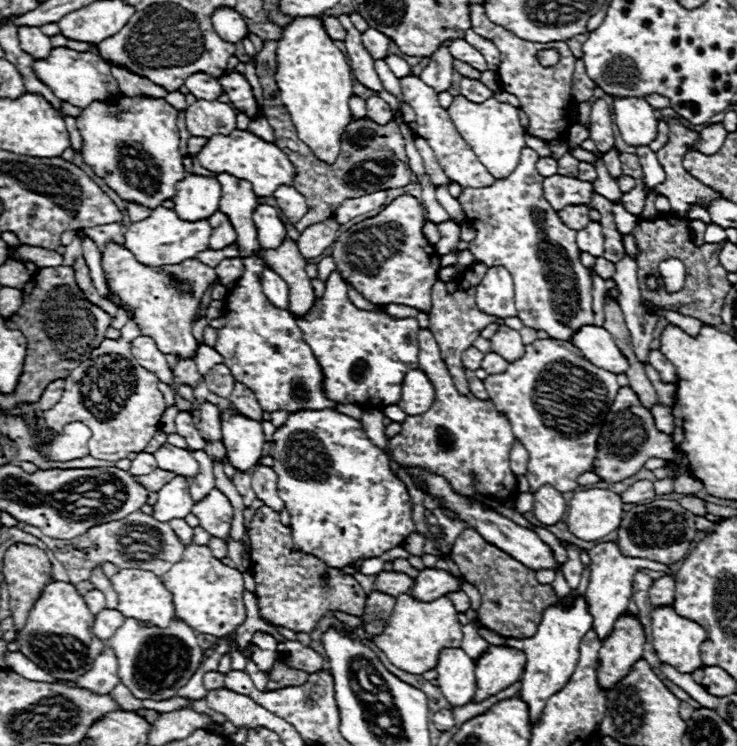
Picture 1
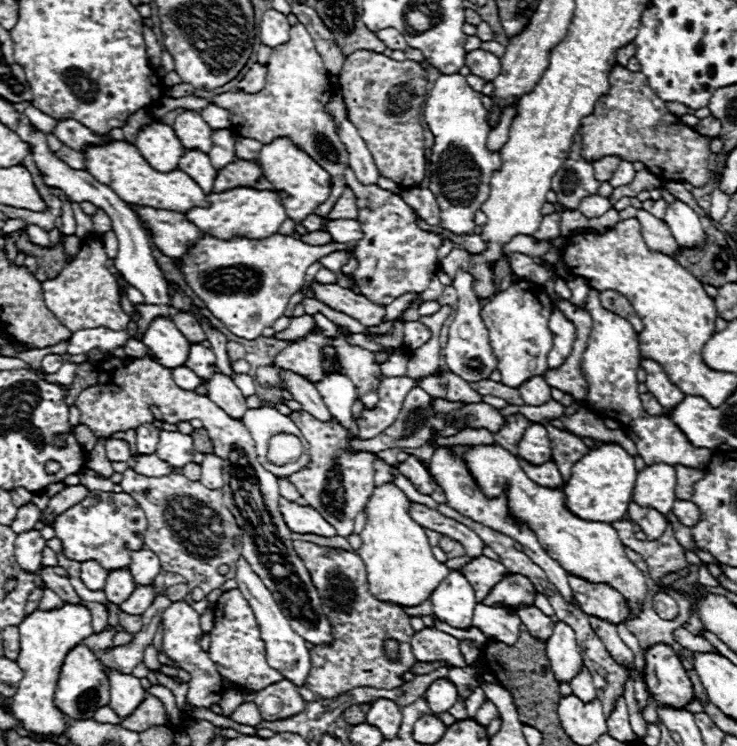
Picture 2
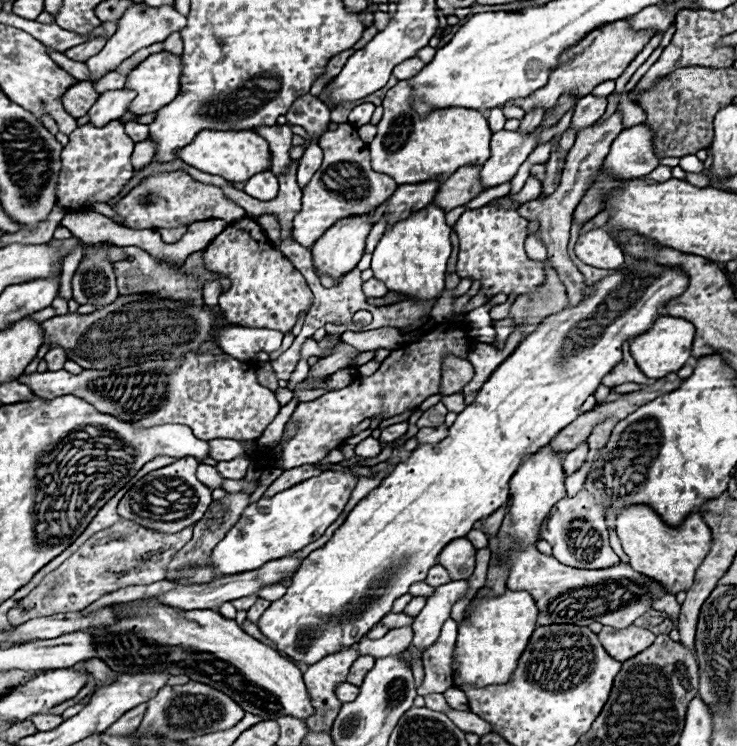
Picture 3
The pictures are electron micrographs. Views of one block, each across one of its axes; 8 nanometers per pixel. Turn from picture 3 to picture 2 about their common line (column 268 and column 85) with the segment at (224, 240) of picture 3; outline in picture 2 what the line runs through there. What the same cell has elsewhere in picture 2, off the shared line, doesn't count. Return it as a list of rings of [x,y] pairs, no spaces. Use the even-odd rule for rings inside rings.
[[[86,238],[86,242],[82,242],[80,246],[76,260],[66,264],[58,278],[42,282],[46,306],[50,308],[50,312],[54,312],[54,316],[58,316],[62,324],[66,324],[66,328],[70,328],[70,332],[98,326],[110,330],[124,330],[128,326],[128,314],[124,314],[120,308],[118,286],[114,276],[108,272],[106,260],[108,256],[102,242],[98,238]]]

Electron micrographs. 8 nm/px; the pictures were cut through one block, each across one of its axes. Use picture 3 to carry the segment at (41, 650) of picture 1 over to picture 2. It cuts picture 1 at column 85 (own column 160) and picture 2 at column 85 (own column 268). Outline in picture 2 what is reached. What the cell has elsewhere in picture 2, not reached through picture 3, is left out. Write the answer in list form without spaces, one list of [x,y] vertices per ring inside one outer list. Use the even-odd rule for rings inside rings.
[[[84,644],[74,646],[62,664],[62,674],[54,694],[56,708],[62,710],[72,720],[88,720],[92,718],[94,710],[98,710],[100,706],[106,706],[108,702],[110,702],[110,686],[108,686],[106,674],[102,672],[100,660]]]

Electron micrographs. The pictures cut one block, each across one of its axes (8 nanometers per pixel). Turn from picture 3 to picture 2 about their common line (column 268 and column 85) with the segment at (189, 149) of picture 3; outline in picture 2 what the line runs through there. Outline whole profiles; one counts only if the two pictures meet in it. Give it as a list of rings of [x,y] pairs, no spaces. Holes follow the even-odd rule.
[[[110,142],[104,146],[88,146],[84,152],[84,162],[86,170],[102,184],[108,184],[114,188],[114,192],[128,204],[138,204],[138,206],[150,206],[158,210],[176,210],[186,214],[194,204],[206,204],[206,194],[204,190],[190,180],[186,172],[180,168],[174,168],[170,172],[158,172],[154,170],[138,152],[134,144],[128,142]]]

